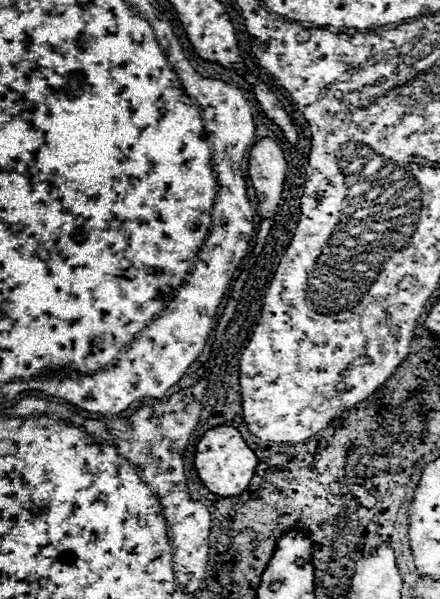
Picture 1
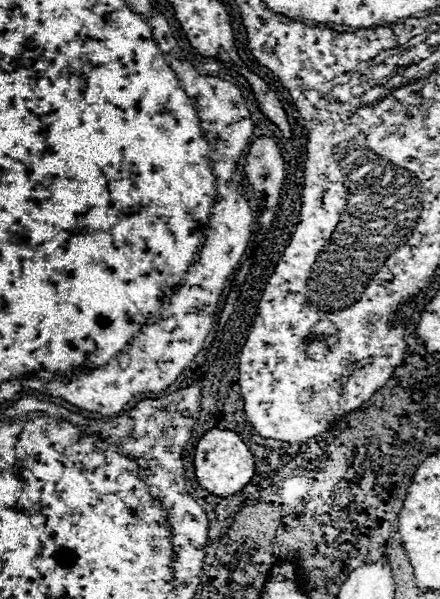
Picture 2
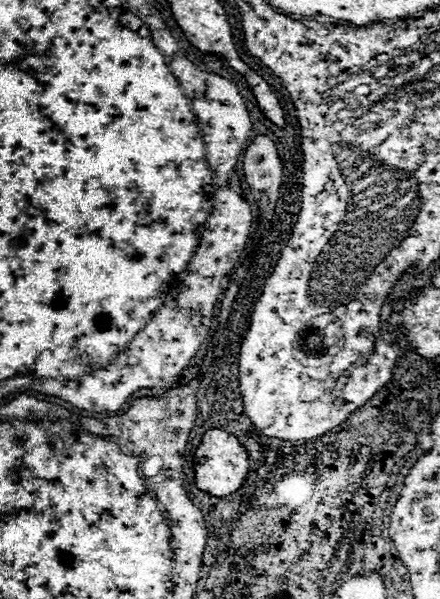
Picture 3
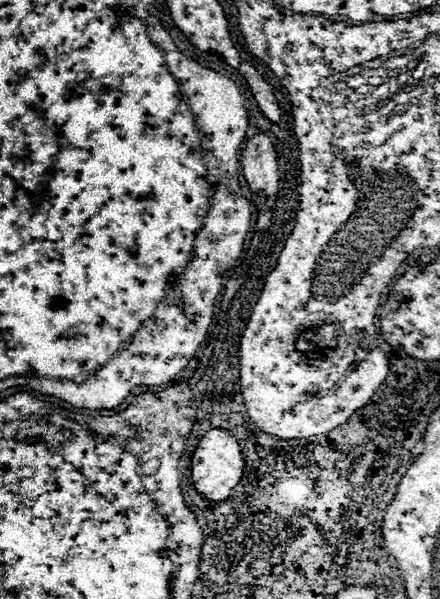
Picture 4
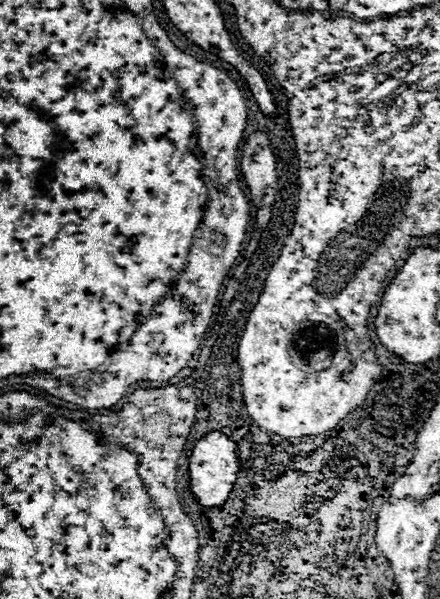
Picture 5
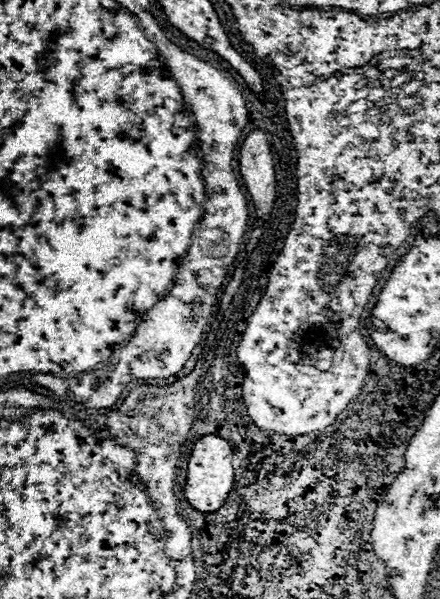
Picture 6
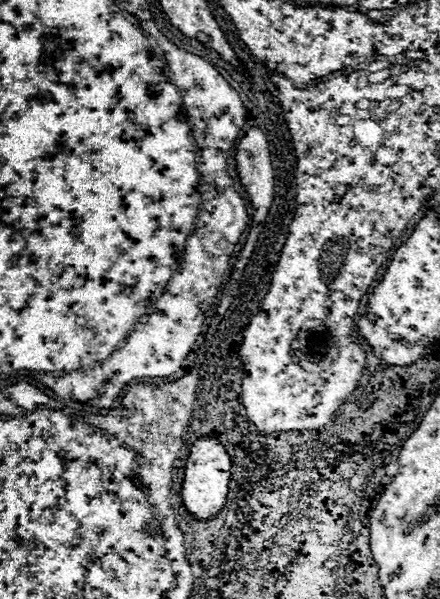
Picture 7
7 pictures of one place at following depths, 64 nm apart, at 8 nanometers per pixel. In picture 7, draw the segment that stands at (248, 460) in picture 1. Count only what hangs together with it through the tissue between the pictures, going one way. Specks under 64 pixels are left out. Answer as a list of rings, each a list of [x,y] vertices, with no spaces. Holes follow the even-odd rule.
[[[206,436],[194,442],[188,462],[186,462],[186,470],[184,470],[182,498],[184,498],[186,510],[196,520],[210,520],[222,510],[226,502],[226,494],[228,494],[228,484],[230,484],[230,466],[232,466],[232,460],[216,438]]]

